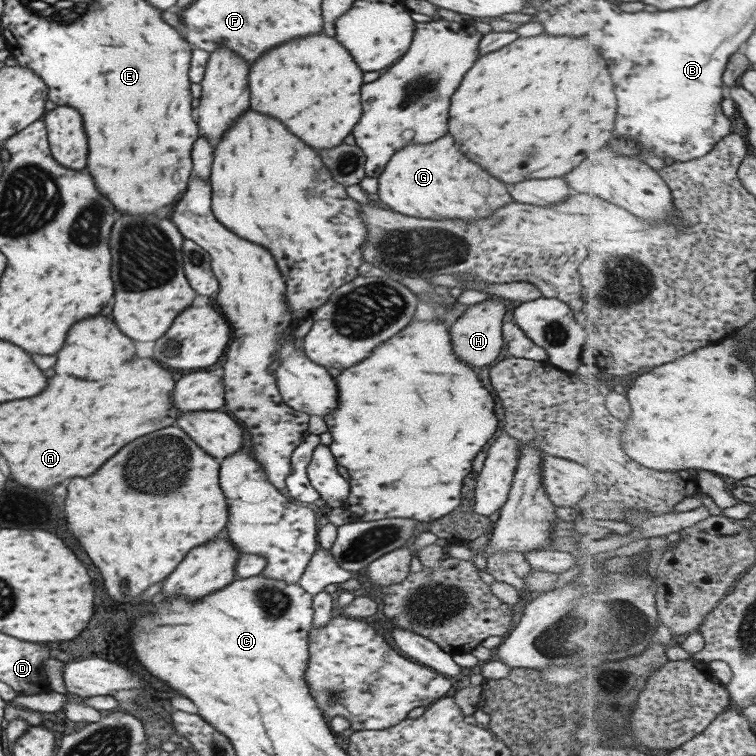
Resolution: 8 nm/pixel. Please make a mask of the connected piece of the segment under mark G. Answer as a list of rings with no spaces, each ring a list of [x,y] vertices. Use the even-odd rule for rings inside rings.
[[[445,134],[435,142],[409,144],[394,152],[377,177],[377,196],[390,210],[429,220],[461,220],[470,222],[491,216],[497,208],[511,202],[505,186],[471,164]]]

